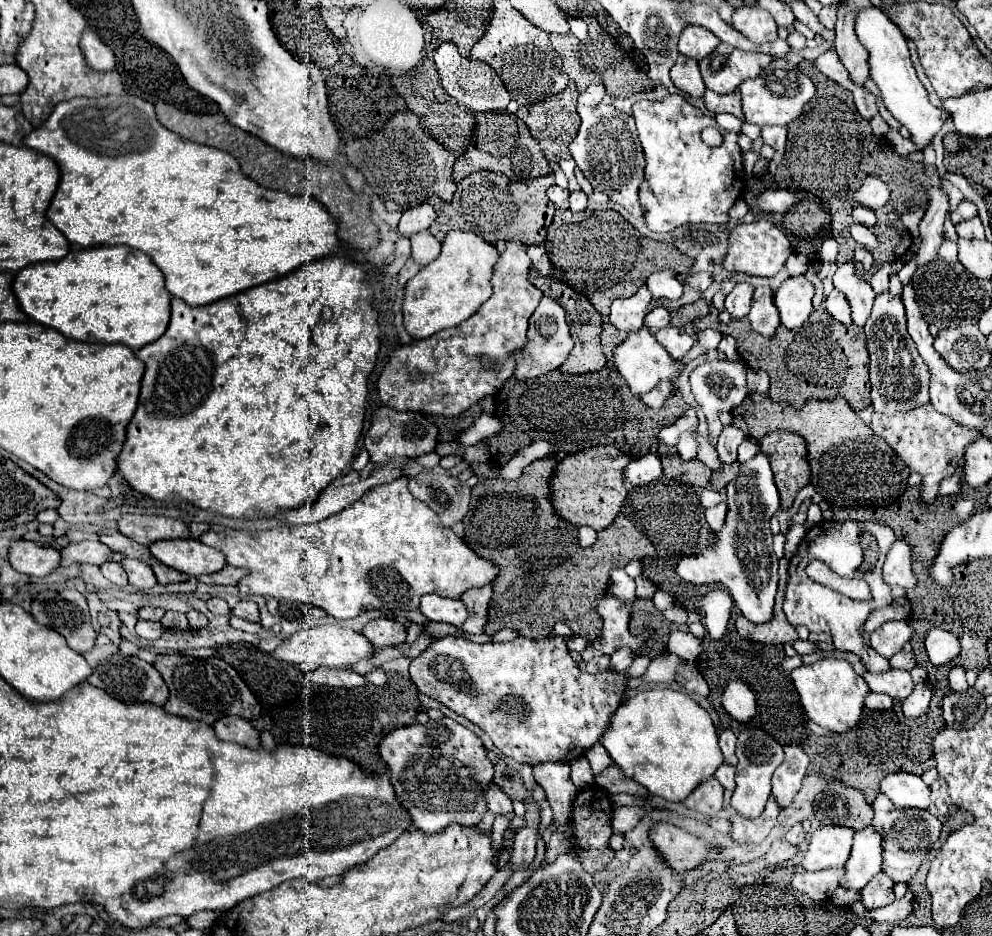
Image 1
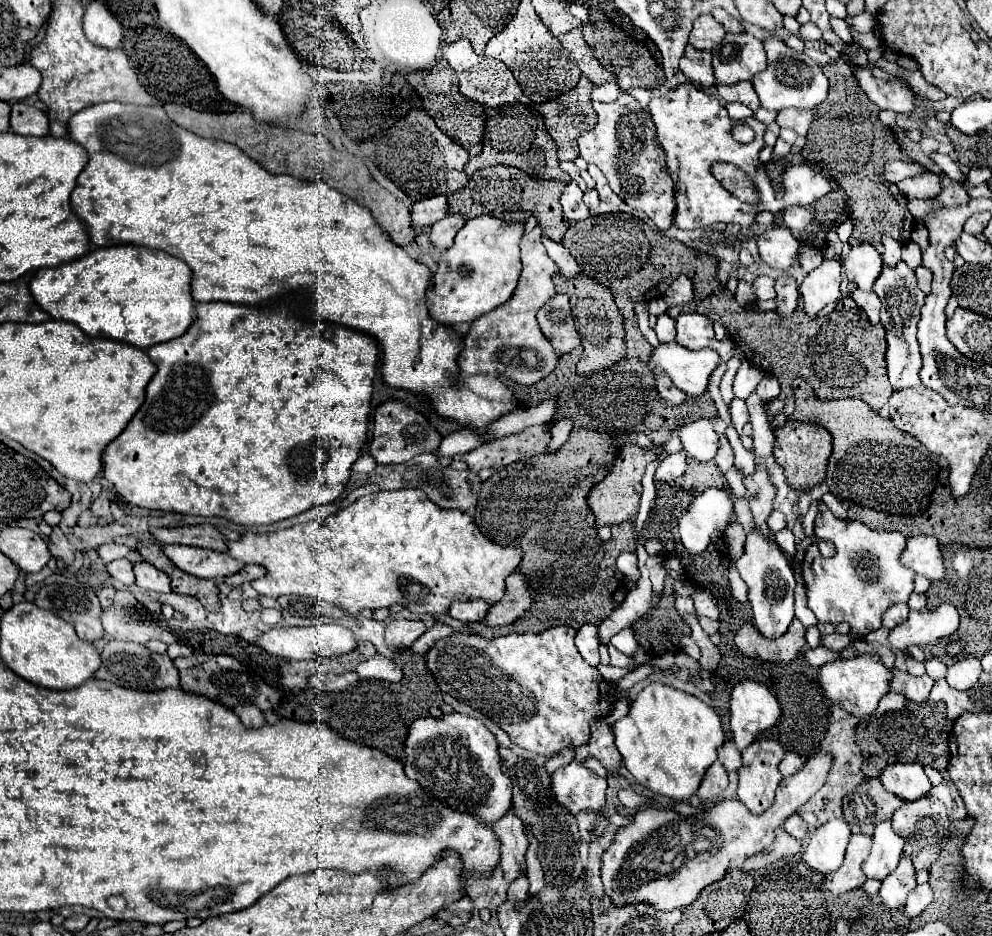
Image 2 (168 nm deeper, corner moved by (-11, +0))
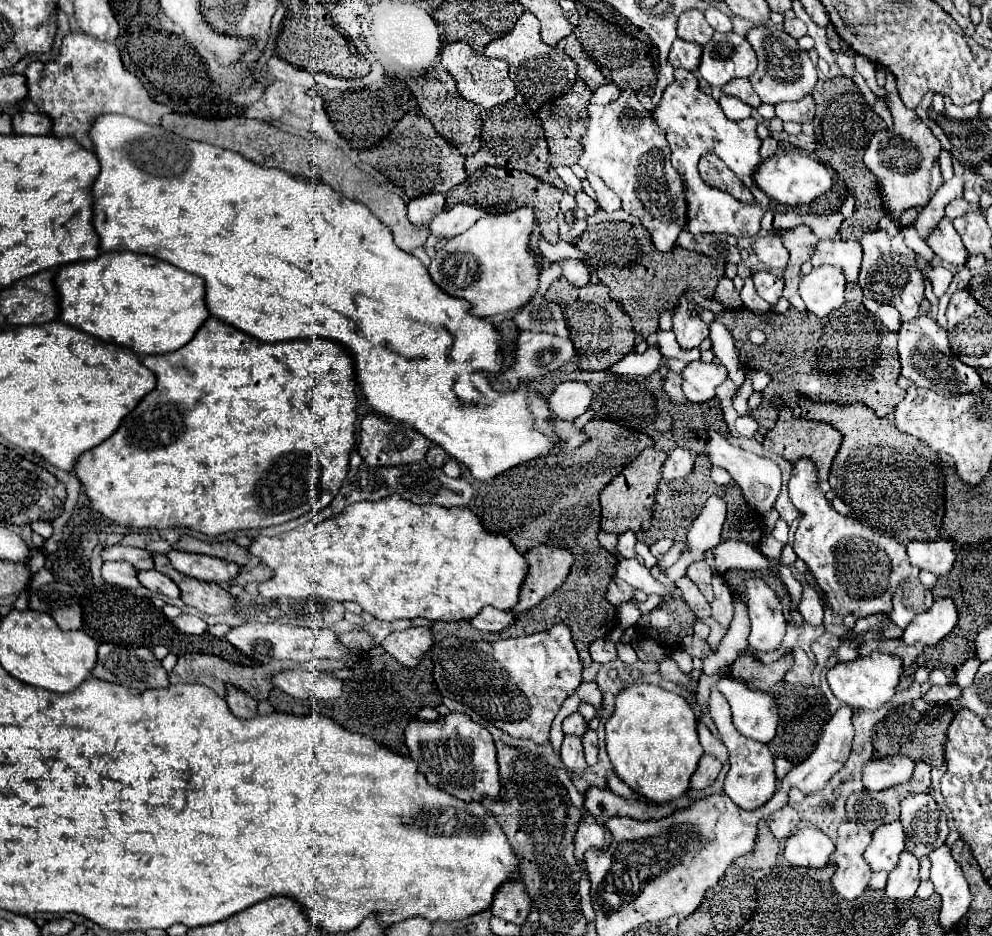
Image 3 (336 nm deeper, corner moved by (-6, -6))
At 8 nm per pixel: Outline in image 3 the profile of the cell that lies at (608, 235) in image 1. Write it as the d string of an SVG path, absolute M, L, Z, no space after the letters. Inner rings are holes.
M635 217L609 221L609 225L599 225L599 231L585 231L575 247L595 259L599 265L599 281L611 287L611 297L623 305L635 331L643 335L655 333L659 319L657 309L675 309L687 289L711 299L717 281L725 275L725 259L721 257L713 259L683 247L675 247L669 253L655 251L649 233Z

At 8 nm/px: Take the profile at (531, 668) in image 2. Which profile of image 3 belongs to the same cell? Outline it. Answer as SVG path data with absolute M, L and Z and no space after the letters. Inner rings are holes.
M565 623L553 625L547 631L515 637L515 639L501 639L501 641L469 641L469 639L443 639L437 641L431 649L433 655L433 677L439 693L443 697L455 699L459 703L469 705L477 711L483 719L489 719L495 727L503 729L511 737L533 739L537 743L549 741L549 727L561 709L561 703L581 685L581 661L577 649L571 639L571 629Z

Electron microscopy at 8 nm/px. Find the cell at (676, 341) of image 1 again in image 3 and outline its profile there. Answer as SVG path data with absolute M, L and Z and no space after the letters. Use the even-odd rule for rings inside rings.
M681 301L675 307L673 317L673 333L677 335L677 343L681 349L695 349L699 343L709 337L709 327L701 321L701 317L689 307L687 301Z

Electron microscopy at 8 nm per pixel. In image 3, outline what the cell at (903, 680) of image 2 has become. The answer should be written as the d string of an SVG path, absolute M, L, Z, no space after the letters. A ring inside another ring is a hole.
M945 685L945 687L931 687L929 693L923 697L929 703L947 703L953 701L955 697L961 697L961 687L957 685Z

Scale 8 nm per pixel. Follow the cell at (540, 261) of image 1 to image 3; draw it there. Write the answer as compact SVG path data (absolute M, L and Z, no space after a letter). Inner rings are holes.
M565 259L565 261L561 261L559 265L563 267L563 275L567 277L567 281L571 281L571 285L575 285L575 287L585 287L585 285L589 285L591 273L589 273L589 269L585 267L583 261Z

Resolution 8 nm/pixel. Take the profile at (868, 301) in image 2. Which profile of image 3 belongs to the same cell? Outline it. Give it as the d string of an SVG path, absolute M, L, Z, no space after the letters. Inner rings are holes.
M863 299L863 305L867 307L867 311L871 311L873 315L877 315L883 325L890 331L898 332L901 329L899 311L893 305L879 303L879 301L873 301L873 299Z

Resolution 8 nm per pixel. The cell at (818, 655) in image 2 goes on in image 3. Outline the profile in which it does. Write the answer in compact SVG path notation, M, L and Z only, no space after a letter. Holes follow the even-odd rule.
M843 641L837 649L837 655L839 655L839 661L849 661L849 659L855 659L859 655L859 645L853 645L849 641Z

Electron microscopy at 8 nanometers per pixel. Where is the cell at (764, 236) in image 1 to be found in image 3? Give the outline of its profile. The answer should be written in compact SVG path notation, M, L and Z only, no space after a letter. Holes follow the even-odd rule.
M777 235L757 237L757 241L753 243L753 249L755 249L759 261L765 263L765 267L769 267L769 269L785 269L787 267L789 253L787 253L785 245L781 243L781 237L777 237Z

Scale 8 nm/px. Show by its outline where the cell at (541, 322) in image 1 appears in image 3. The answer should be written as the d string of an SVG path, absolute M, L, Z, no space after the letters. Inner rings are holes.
M535 295L519 313L515 313L513 321L521 331L543 331L569 337L561 307L541 295Z

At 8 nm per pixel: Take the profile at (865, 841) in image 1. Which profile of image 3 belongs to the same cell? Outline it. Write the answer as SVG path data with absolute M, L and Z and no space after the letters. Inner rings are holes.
M901 821L885 823L873 833L871 845L865 849L865 859L873 871L891 871L897 861L899 853L905 849L905 833Z

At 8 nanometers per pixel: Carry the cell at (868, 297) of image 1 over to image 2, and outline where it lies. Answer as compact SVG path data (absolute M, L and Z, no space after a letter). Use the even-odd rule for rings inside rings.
M860 245L850 249L844 273L850 283L862 291L872 291L876 279L882 271L882 257L872 245Z

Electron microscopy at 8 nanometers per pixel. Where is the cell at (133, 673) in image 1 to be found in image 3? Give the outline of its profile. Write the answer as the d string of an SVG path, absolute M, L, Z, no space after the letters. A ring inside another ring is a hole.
M113 643L99 645L97 665L93 667L93 677L133 687L133 689L153 689L167 687L167 671L161 661L155 659L151 649L145 647L123 647Z

